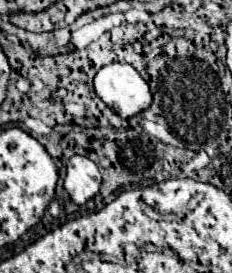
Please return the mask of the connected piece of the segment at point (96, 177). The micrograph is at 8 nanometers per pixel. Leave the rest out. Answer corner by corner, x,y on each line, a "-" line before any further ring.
74,155
68,163
64,189
76,205
84,205
100,189
100,171
94,161
82,155

